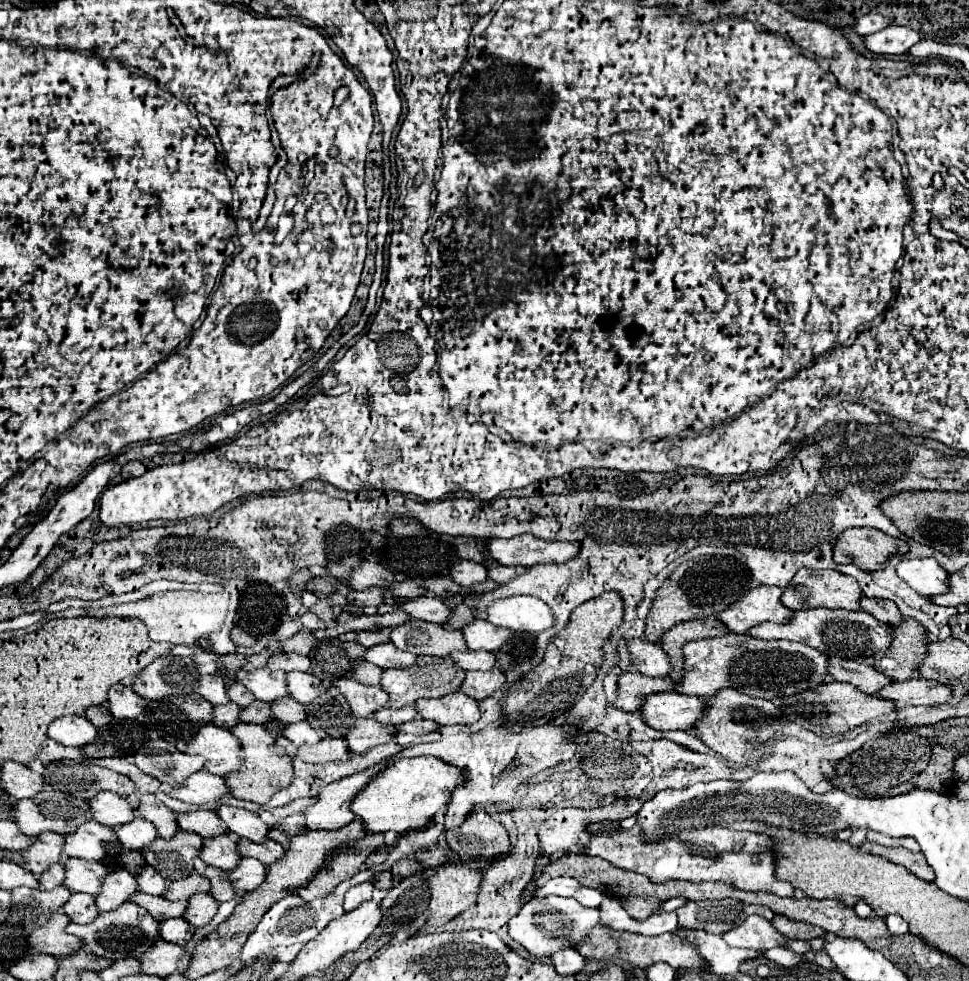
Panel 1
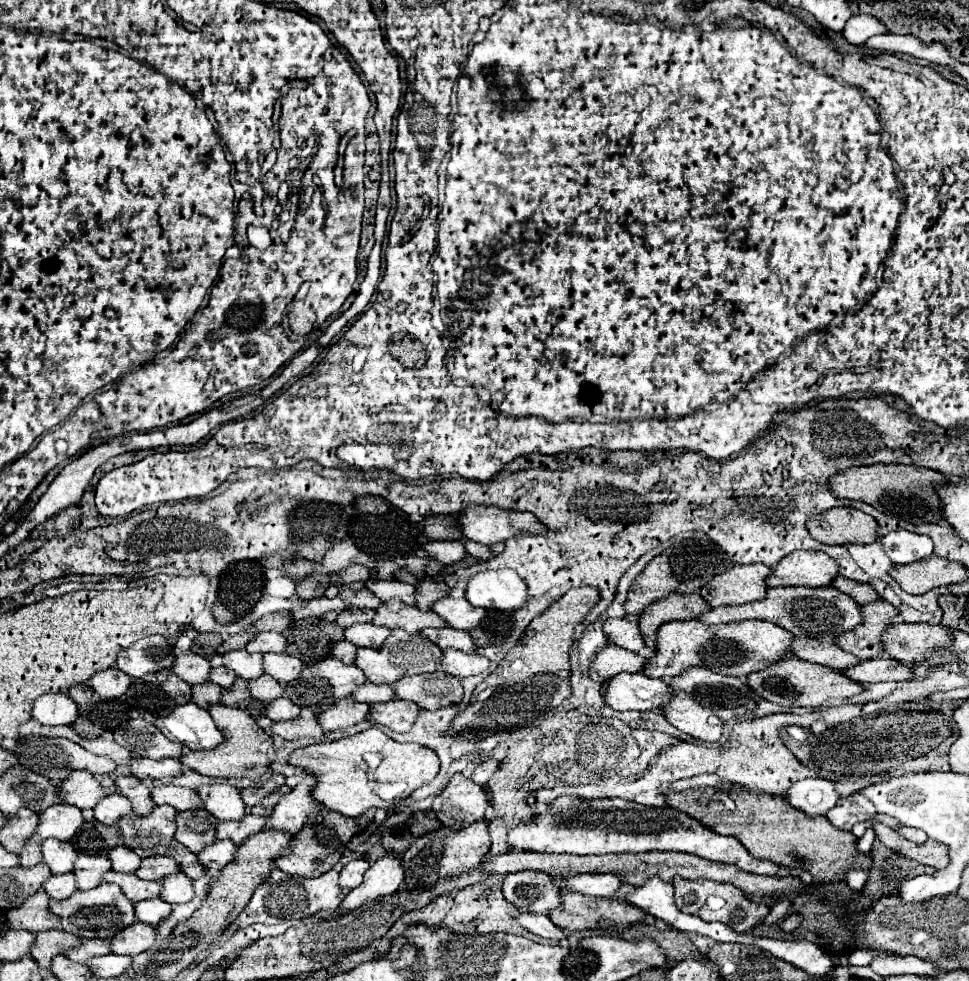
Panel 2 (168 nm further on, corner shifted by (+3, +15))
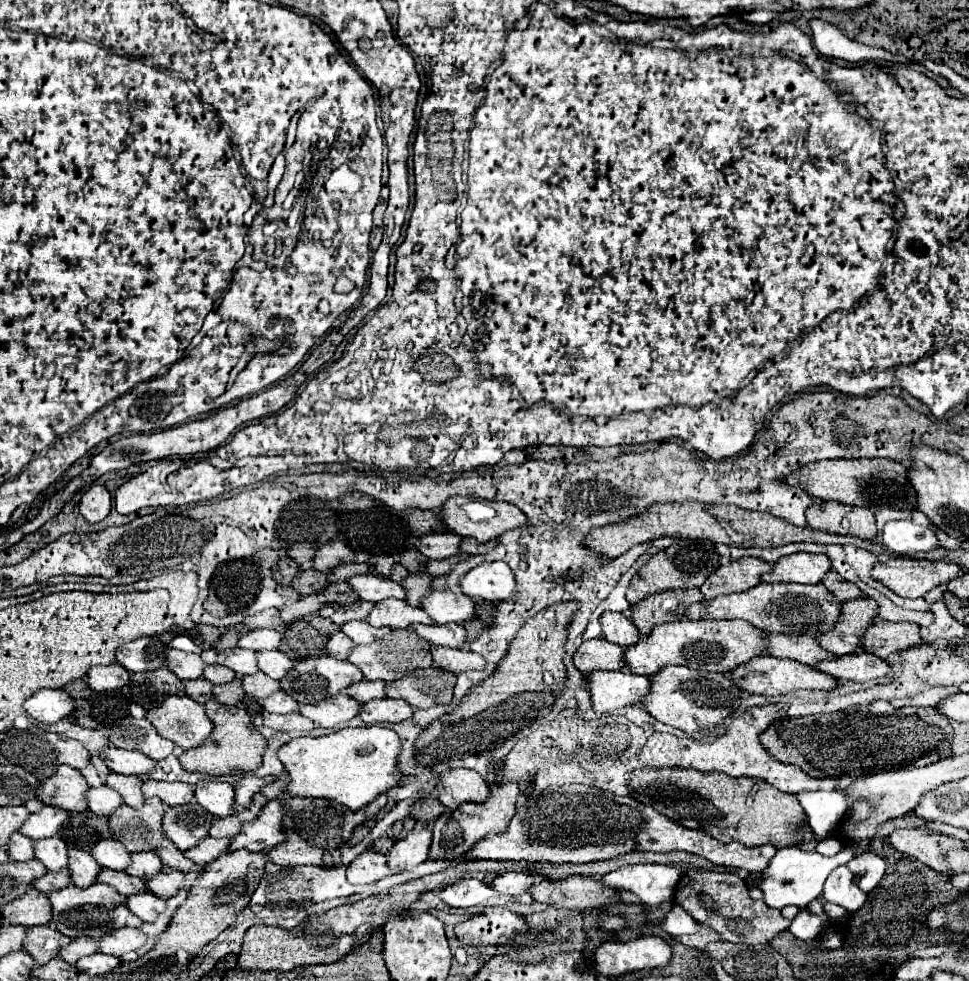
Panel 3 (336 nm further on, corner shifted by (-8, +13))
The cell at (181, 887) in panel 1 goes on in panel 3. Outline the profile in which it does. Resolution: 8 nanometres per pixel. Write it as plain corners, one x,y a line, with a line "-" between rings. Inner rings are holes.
133,852
131,864
127,866
125,872
131,876
137,876
141,880
151,880
161,870
163,870
163,864
155,852

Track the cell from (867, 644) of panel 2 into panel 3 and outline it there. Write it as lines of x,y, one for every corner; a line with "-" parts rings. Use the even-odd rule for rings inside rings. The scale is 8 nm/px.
871,598
843,602
843,610
839,614
839,622
835,622
835,628
831,628
827,634
817,634
815,640
831,654
853,654
857,648
861,648
861,636
875,618
875,606
877,604

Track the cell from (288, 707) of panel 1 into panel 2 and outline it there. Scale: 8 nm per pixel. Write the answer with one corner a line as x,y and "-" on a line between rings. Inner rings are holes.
262,674
262,678
248,682
248,688
252,696
264,704
270,704
270,700
278,700
280,696
284,696
284,686
268,674

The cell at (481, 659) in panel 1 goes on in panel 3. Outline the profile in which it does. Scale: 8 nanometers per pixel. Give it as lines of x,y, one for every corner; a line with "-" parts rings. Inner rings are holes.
415,624
411,626
421,638
425,638
431,644
447,646
447,648
465,648
467,630
461,624

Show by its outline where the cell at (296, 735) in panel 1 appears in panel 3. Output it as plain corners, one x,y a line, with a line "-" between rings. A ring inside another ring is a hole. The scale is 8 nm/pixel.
277,690
275,694
267,696
263,702
261,702
263,710
265,712
273,712
273,714
291,714
291,712
297,712
297,702
283,690

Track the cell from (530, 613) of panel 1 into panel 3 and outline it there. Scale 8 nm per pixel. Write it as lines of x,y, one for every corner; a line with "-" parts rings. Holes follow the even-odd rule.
483,562
471,568
459,580
459,586
473,600
499,602
515,594
515,576
505,562

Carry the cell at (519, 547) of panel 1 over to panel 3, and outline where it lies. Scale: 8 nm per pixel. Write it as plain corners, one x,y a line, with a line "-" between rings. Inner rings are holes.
449,498
441,508
441,520
451,532
455,532
463,538
471,536
477,542
495,540
503,532
519,528
527,522
525,514
517,506
513,506
509,502
489,502
489,500
479,500
479,498

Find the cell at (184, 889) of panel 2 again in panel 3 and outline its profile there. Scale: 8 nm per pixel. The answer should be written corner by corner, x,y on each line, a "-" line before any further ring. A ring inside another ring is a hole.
163,868
163,872
159,872
155,878
147,880
147,892
157,894
159,898
171,898
175,896
185,882
185,874
173,868

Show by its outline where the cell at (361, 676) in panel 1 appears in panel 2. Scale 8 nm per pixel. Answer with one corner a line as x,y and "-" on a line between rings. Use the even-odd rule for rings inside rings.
342,640
340,644
336,644
336,646
332,648
334,656
340,658
344,664
354,664
354,662
356,662
356,650
358,650
358,646
350,644
348,640

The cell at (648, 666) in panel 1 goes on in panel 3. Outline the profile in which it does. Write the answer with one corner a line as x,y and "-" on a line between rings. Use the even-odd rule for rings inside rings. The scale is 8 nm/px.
603,612
601,618
601,630
603,630
603,638
619,644
619,646
633,646
639,640
639,632
633,626
633,622
629,618
625,618
623,614
617,612

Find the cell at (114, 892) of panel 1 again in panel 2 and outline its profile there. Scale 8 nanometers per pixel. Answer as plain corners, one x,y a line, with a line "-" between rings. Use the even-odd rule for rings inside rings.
80,854
74,864
76,884
80,890
92,890
104,882
104,874
112,870
112,862
106,856

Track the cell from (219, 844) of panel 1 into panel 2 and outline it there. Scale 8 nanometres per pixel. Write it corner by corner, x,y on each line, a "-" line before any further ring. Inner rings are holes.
204,808
180,812
176,816
176,826
178,828
174,838
186,848
190,848
194,854
198,854
200,848
216,842
216,818

